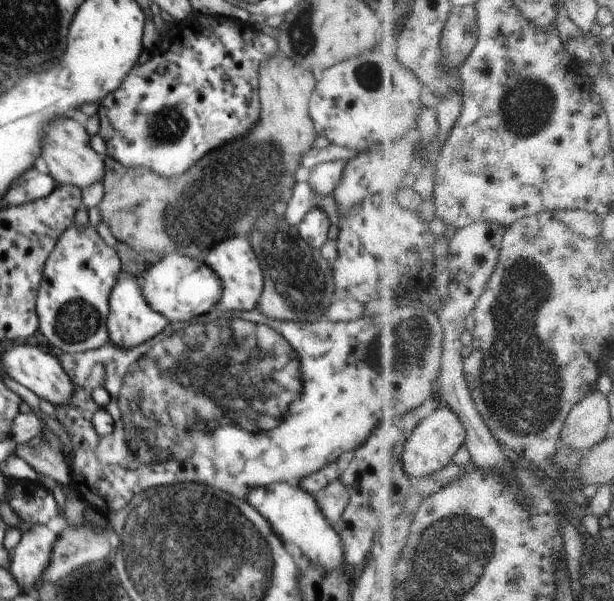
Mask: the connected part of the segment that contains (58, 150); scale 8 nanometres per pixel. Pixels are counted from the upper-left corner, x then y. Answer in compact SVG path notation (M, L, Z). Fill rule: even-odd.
M75 119L55 121L41 139L41 157L49 167L49 175L57 185L71 185L83 190L97 181L104 181L104 157L91 148L90 136Z

